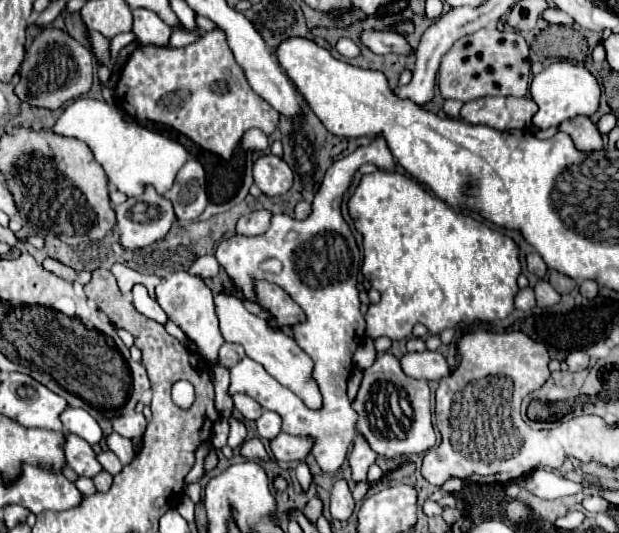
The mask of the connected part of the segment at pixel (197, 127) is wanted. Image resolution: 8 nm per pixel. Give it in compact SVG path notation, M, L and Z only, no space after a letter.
M222 30L206 32L202 42L184 48L138 46L130 54L114 94L116 104L132 118L168 124L224 160L232 158L246 130L260 128L270 136L280 120L280 114L250 88Z

